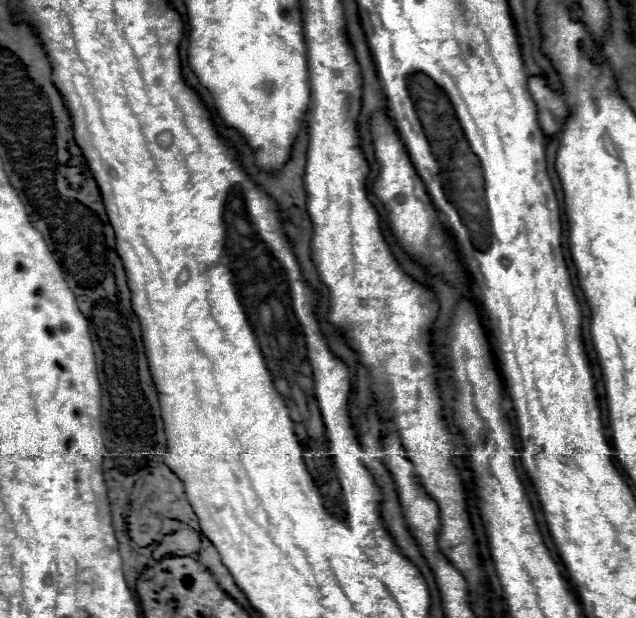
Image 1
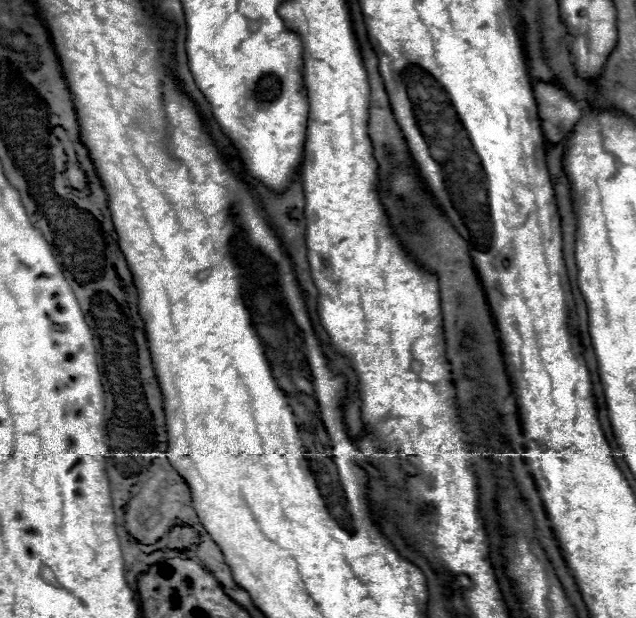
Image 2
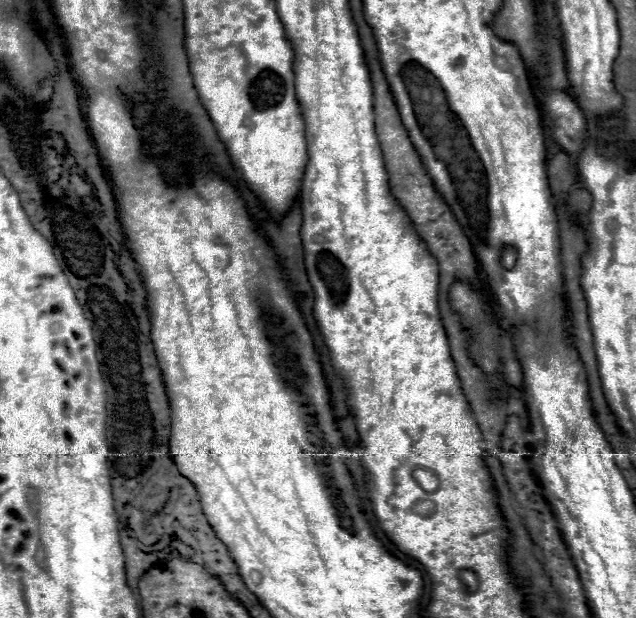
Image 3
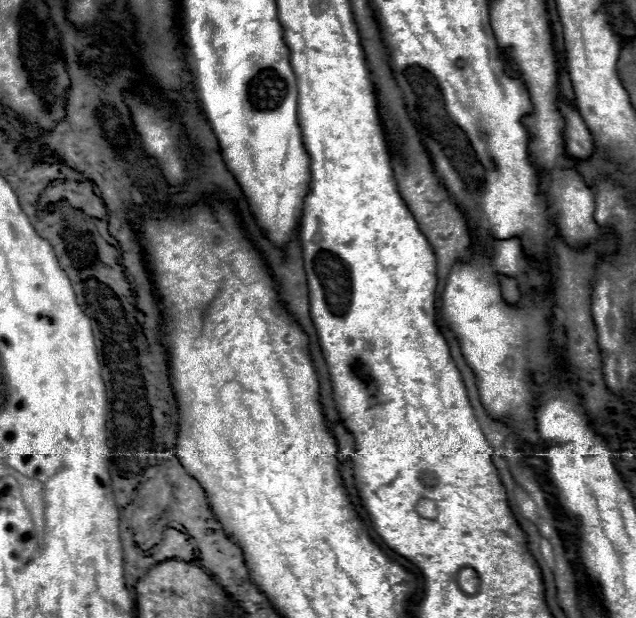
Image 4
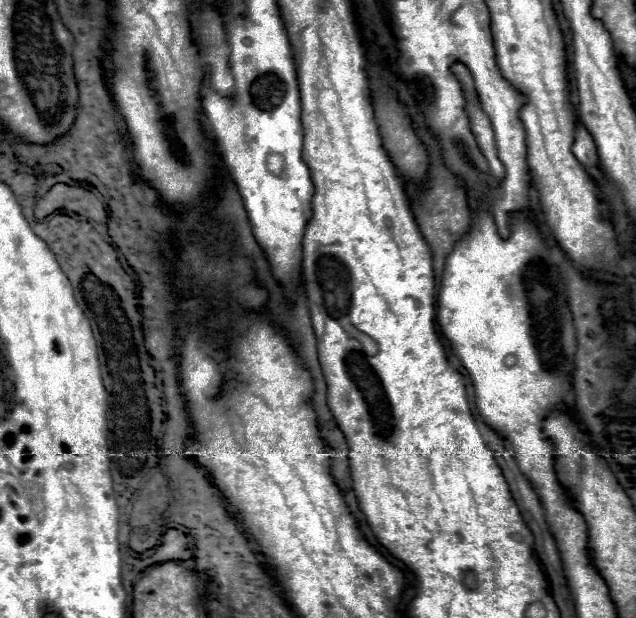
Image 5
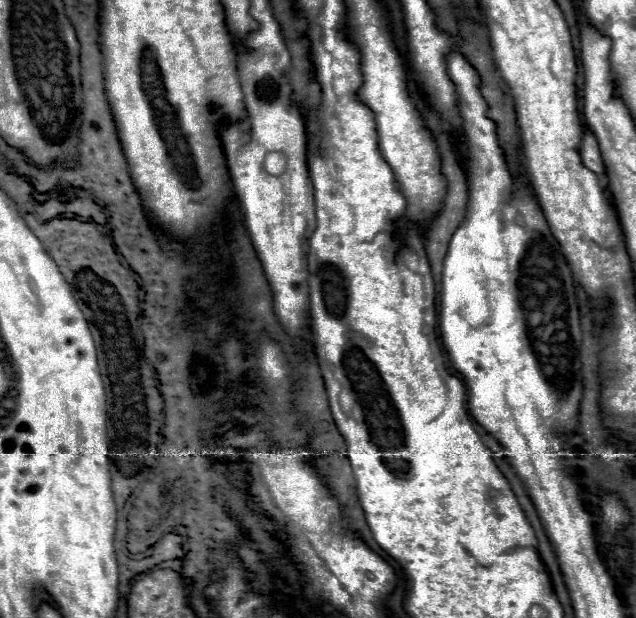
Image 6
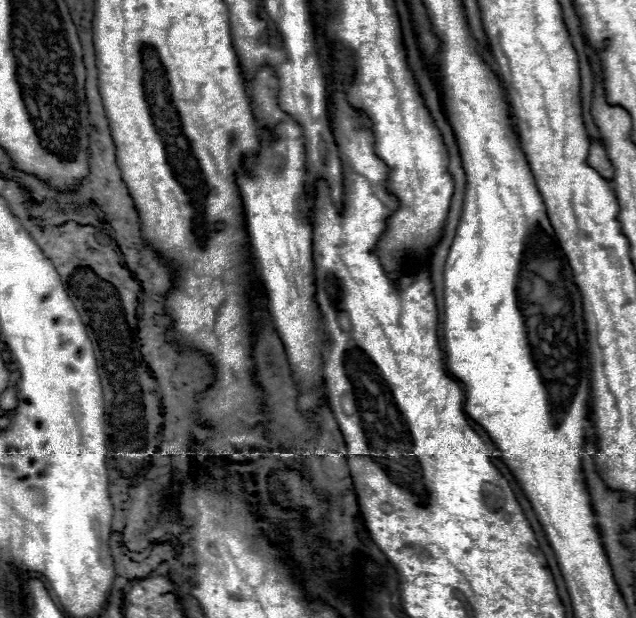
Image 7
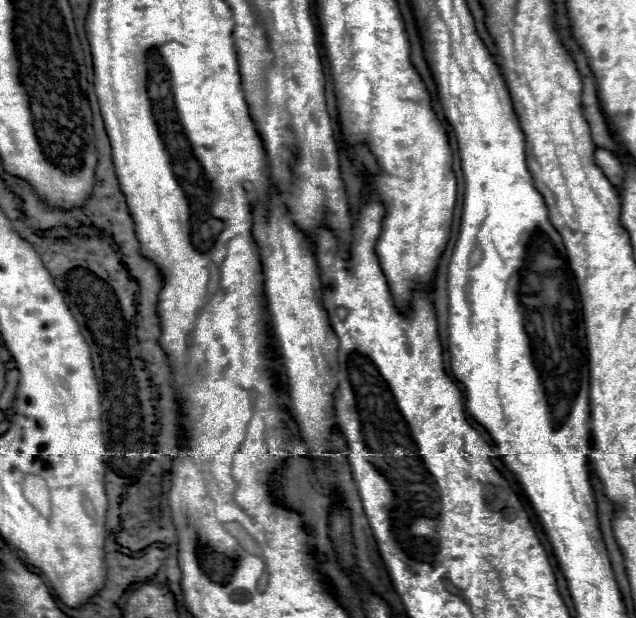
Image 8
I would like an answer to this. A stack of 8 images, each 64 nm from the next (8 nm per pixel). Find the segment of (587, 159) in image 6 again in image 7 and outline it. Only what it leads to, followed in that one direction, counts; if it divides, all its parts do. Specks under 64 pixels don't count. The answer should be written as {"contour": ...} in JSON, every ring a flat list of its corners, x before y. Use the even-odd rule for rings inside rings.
{"contour":[[590,140,590,152,588,152,588,164,592,168,596,168,600,172,600,176,604,176,606,180,612,180,614,178,614,166,608,158,608,152,606,148,596,142,596,140]]}

